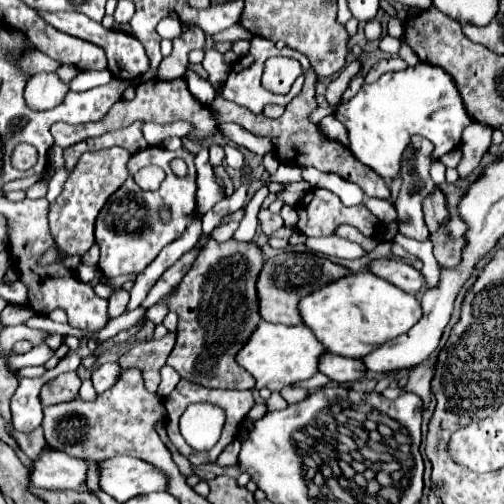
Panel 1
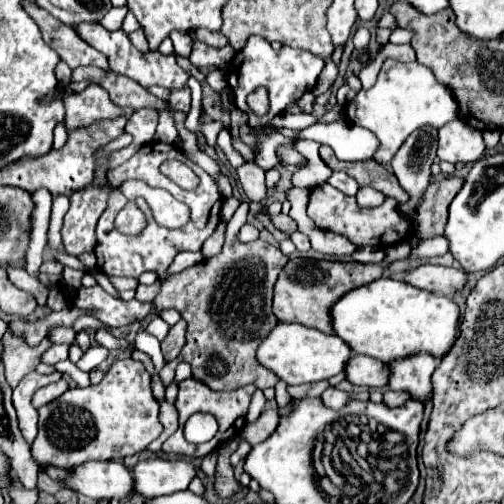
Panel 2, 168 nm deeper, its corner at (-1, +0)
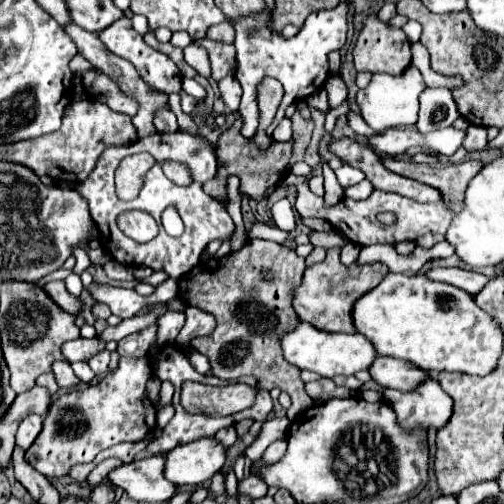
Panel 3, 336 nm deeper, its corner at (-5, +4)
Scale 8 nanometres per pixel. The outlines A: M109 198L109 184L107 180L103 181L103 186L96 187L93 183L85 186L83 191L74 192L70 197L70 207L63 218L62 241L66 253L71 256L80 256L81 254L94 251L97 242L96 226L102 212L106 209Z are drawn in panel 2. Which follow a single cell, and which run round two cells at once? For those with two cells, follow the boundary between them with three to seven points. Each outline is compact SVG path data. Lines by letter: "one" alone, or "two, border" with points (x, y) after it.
A: one

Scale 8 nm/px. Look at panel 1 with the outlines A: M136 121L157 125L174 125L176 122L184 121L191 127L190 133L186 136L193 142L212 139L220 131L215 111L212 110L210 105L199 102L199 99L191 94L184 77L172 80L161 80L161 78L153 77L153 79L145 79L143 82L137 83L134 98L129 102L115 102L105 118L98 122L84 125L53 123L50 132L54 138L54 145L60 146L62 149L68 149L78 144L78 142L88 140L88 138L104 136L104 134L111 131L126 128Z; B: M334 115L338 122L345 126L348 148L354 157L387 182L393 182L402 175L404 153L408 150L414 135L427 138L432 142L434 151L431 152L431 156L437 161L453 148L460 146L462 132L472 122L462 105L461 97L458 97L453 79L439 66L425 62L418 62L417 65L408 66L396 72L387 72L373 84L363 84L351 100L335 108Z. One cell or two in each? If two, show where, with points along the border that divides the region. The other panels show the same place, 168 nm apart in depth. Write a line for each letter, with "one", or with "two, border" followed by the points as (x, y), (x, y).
A: one
B: one

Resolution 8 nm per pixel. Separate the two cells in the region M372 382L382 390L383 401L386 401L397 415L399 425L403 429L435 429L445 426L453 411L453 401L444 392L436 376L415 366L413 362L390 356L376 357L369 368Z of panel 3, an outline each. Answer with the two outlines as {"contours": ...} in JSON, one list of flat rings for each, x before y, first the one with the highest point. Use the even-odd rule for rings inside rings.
{"contours":[[[378,356,376,357,369,368,372,382,379,385,380,390,383,389,396,389,401,391,411,391,419,389,421,385,428,380,427,372,415,366,413,362,401,360,401,358,393,358,390,356]],[[427,373,428,380,419,389,401,391,383,389,383,401,386,401,397,415,403,429,435,429,445,426,453,411,453,401,444,392,436,376]]]}

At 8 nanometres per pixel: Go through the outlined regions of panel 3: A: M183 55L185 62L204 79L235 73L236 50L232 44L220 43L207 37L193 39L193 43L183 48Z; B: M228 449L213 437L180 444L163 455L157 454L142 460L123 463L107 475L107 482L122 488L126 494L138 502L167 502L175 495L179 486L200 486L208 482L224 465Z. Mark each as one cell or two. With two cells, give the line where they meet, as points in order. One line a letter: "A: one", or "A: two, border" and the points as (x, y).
A: two, border (193, 43), (202, 46), (208, 52), (211, 75)
B: two, border (163, 454), (164, 468), (162, 474), (177, 486)

